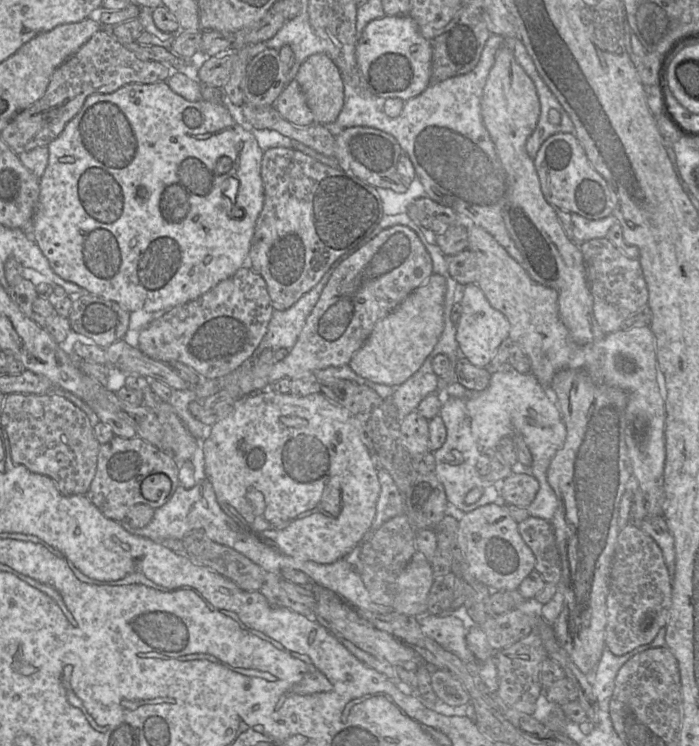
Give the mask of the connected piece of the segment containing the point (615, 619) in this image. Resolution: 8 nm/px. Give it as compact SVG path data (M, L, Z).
M629 522L629 524L619 531L611 564L609 592L606 599L606 648L615 656L622 656L640 646L651 643L659 630L667 624L671 607L671 593L671 578L661 549L638 525L630 524Z

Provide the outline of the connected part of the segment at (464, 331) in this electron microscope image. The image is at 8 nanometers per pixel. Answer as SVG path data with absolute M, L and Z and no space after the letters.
M476 283L461 286L458 302L462 313L457 323L456 341L460 353L474 366L490 368L491 361L504 339L509 337L510 324L499 310L493 308Z

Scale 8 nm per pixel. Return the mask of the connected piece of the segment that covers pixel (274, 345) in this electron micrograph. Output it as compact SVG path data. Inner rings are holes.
M355 249L349 250L340 256L322 276L320 281L303 294L291 307L285 310L274 309L267 332L257 347L254 356L249 358L250 361L255 360L264 349L290 349L294 346L307 317L317 303L333 271L354 251Z

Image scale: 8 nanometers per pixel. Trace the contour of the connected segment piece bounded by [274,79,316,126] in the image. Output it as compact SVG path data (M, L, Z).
M296 79L290 81L274 103L280 115L295 126L315 124L315 118Z

